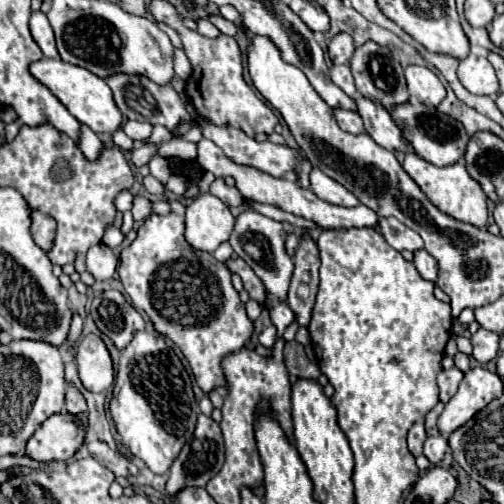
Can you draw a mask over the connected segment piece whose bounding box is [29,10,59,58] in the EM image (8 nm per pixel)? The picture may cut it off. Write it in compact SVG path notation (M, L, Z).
M41 10L31 14L29 28L31 28L31 36L35 38L35 42L37 42L39 48L43 50L43 54L45 54L47 58L59 58L59 52L57 52L57 48L55 48L53 28L51 28L47 16L45 16Z

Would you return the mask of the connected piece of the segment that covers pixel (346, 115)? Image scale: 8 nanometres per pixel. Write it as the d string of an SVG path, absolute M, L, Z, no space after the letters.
M333 108L333 114L335 114L335 120L337 120L341 130L351 132L351 134L361 134L365 130L363 120L357 112L349 112L349 110L343 110L343 108Z

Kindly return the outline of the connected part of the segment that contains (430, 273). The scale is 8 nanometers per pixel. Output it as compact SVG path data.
M415 250L413 264L425 280L437 280L437 260L427 250Z

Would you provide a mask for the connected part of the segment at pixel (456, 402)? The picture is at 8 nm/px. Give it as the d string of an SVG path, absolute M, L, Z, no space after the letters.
M471 368L461 384L457 394L445 404L445 410L441 412L437 420L437 428L441 434L451 434L457 428L461 428L469 418L473 418L481 408L485 408L493 398L501 396L503 382L501 378L487 370L487 368Z

